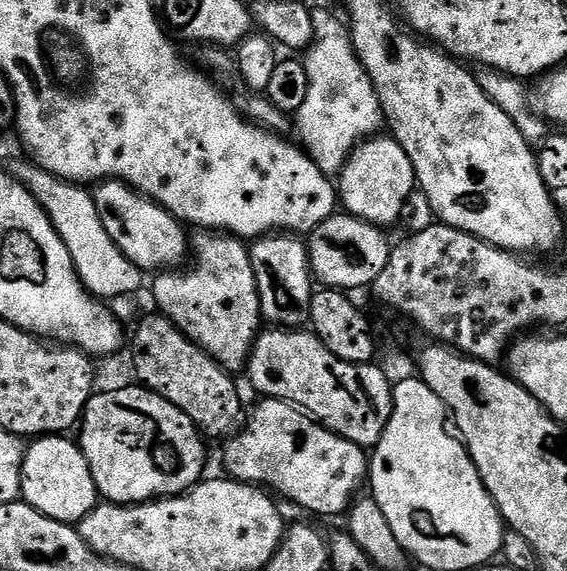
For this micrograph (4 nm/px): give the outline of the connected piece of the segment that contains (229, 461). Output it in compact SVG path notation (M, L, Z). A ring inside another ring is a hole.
M267 397L259 400L261 403L252 411L252 416L243 424L241 435L233 434L225 438L224 467L231 478L253 485L263 485L265 488L277 487L288 499L293 499L300 507L313 511L316 515L343 516L357 498L360 486L365 486L370 475L370 459L365 448L354 445L334 432L326 430L317 423L311 415L303 412L291 403L283 403L281 399Z

